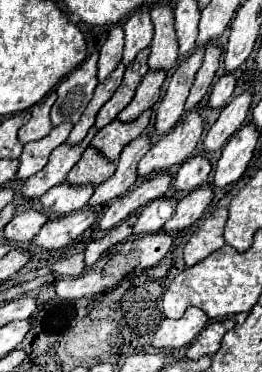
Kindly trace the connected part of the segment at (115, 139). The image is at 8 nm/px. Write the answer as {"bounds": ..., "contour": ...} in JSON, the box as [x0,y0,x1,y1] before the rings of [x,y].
{"bounds":[89,111,151,161],"contour":[[[151,111],[143,113],[139,119],[131,121],[131,123],[121,123],[121,121],[111,121],[109,125],[105,125],[89,143],[89,147],[97,149],[103,157],[107,157],[109,161],[115,161],[119,157],[119,153],[123,151],[123,147],[127,143],[131,143],[133,139],[137,139],[145,127],[149,125],[151,119]]]}

